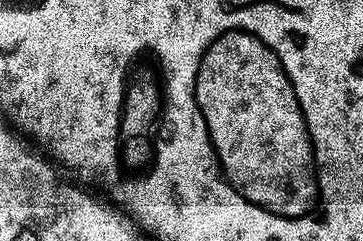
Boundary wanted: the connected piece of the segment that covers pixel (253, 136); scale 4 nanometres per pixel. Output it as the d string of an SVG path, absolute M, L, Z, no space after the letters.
M225 36L205 56L197 92L201 92L201 108L205 108L209 128L213 128L212 151L229 164L233 184L249 200L257 200L257 204L265 204L273 212L289 212L293 216L293 212L309 208L313 180L309 180L307 128L301 128L293 92L289 92L277 60L249 36Z

